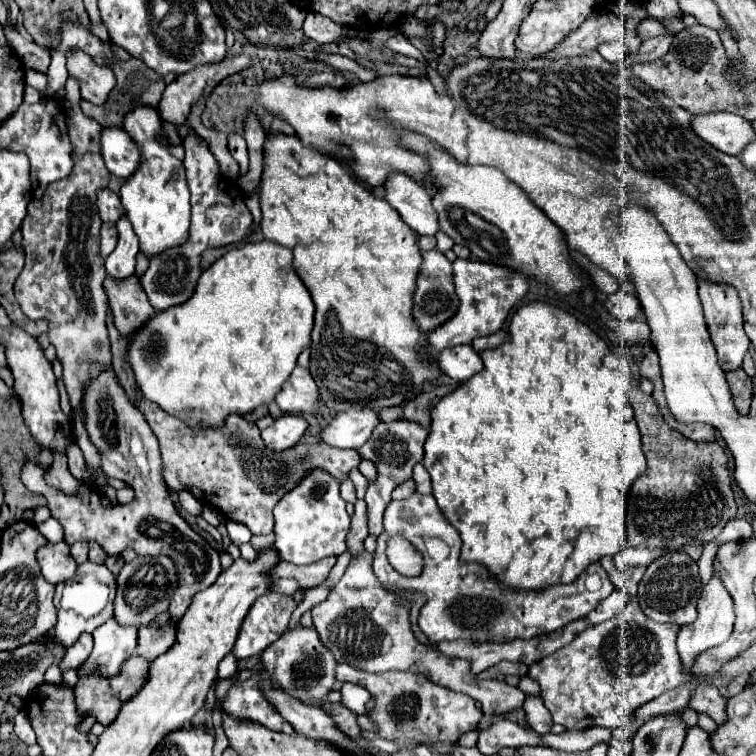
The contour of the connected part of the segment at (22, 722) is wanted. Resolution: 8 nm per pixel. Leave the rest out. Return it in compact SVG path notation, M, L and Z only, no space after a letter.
M17 714L17 718L15 718L15 734L17 734L17 738L19 740L23 740L25 744L35 744L35 730L33 730L33 726L31 726L31 722L27 720L27 716L23 716L23 714Z

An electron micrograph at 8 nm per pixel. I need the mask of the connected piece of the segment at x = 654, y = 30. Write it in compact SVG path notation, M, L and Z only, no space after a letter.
M653 18L643 20L643 22L641 22L641 26L639 26L639 36L641 36L641 38L661 36L661 34L665 34L665 32L667 32L665 24L663 24L663 22L659 22L659 20L653 20Z

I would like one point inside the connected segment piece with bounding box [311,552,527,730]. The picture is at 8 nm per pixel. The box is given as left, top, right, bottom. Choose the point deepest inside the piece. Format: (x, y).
(364, 626)

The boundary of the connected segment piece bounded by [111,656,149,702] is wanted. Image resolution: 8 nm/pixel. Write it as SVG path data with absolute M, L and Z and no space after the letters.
M141 656L129 658L129 662L121 666L121 674L117 678L111 678L113 694L117 694L117 698L121 698L123 702L131 698L141 688L141 682L147 678L147 670L149 664Z

